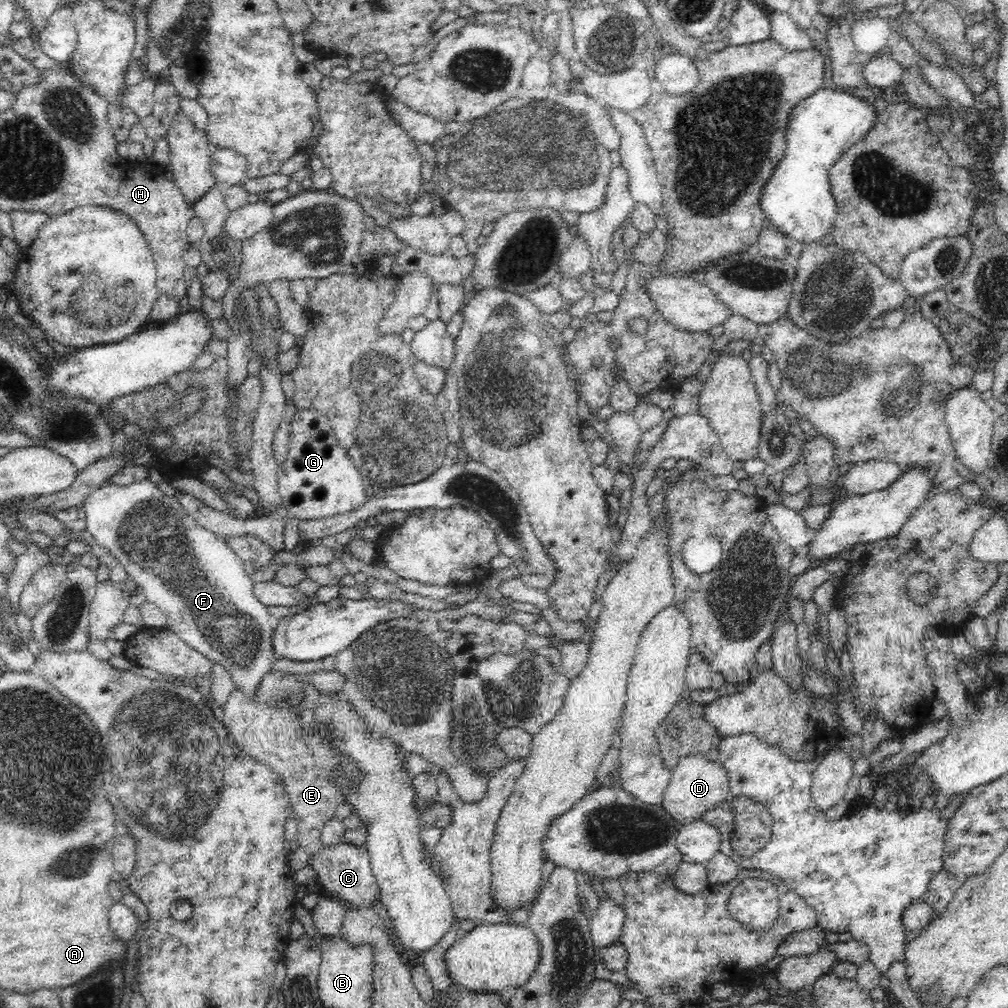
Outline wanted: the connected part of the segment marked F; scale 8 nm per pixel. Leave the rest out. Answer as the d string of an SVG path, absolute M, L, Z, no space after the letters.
M150 479L134 481L132 484L118 485L114 483L106 483L102 485L98 490L95 490L86 498L86 502L80 505L86 512L86 530L94 537L95 542L100 544L109 550L112 556L116 558L122 566L124 566L128 578L135 580L137 586L142 588L142 594L140 598L146 599L152 604L156 604L160 608L161 612L165 616L166 628L173 633L176 633L188 646L196 649L196 651L206 655L213 663L220 663L226 670L229 671L232 681L235 686L242 689L246 693L246 697L251 699L256 692L257 686L260 681L268 674L274 672L272 665L277 662L276 655L274 654L274 647L272 644L273 630L275 629L276 621L268 613L268 607L260 601L258 597L254 595L254 581L246 573L244 569L244 563L242 559L238 558L238 555L234 553L230 545L226 543L225 538L219 537L217 534L210 532L210 529L204 528L199 525L197 521L190 517L182 507L182 503L176 498L176 496L167 496L164 492L160 491L160 488L156 483L150 481Z

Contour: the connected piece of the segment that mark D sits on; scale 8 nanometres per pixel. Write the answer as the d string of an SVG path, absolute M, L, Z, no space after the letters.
M684 756L672 770L670 785L665 789L661 805L666 812L680 824L690 824L690 821L700 819L700 816L718 806L722 801L731 799L729 775L718 761L712 762L706 756Z

